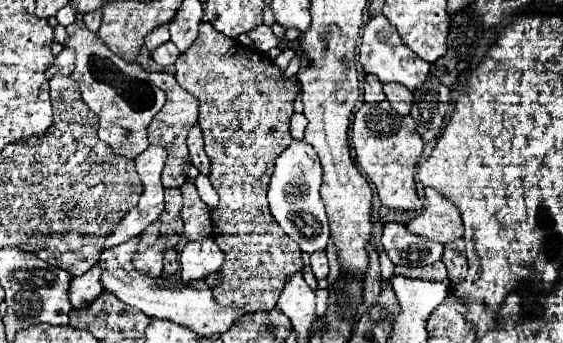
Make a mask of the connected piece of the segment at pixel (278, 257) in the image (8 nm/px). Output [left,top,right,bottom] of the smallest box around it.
[175,21,301,313]

